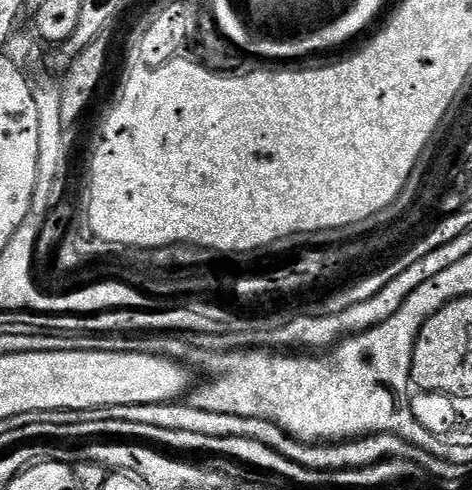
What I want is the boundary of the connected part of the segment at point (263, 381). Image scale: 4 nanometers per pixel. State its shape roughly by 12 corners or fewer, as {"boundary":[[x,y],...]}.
{"boundary":[[412,307],[327,354],[244,361],[195,409],[266,419],[305,443],[392,433]]}

